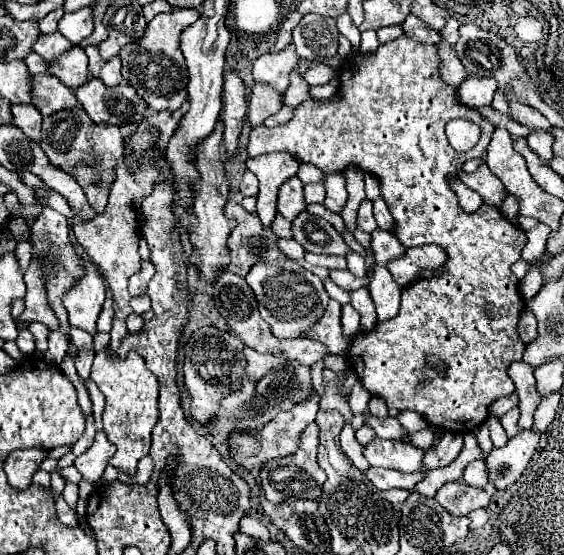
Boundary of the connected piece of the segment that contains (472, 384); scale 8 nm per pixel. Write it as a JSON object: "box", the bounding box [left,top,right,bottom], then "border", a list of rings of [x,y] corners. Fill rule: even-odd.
{"box":[247,35,527,433],"border":[[[403,35],[403,37],[399,37],[399,39],[393,39],[393,41],[389,41],[389,43],[379,45],[377,53],[373,53],[373,55],[371,55],[371,53],[359,53],[359,51],[357,51],[357,53],[351,53],[349,57],[345,57],[345,59],[341,61],[341,65],[339,65],[339,99],[337,99],[337,101],[331,101],[331,103],[305,101],[305,103],[301,103],[299,107],[295,107],[295,113],[293,113],[291,121],[287,121],[287,123],[283,123],[283,125],[277,125],[277,127],[273,127],[273,129],[269,129],[269,127],[265,127],[265,125],[259,125],[257,129],[253,129],[251,135],[249,135],[249,145],[247,145],[249,157],[257,157],[257,155],[265,155],[265,153],[281,153],[281,151],[287,151],[287,153],[291,153],[297,161],[301,161],[301,163],[311,163],[311,165],[319,167],[321,171],[329,171],[329,173],[331,173],[331,171],[343,171],[345,167],[351,167],[351,165],[353,165],[353,167],[359,167],[359,169],[363,169],[363,171],[367,171],[367,173],[371,173],[371,175],[375,175],[375,177],[379,179],[379,185],[381,185],[381,195],[383,195],[385,203],[389,205],[391,215],[393,215],[393,219],[395,219],[395,225],[397,225],[395,235],[401,239],[401,243],[407,248],[435,243],[441,245],[441,247],[449,253],[449,259],[447,259],[449,272],[443,272],[442,269],[439,275],[431,279],[418,279],[427,281],[413,281],[409,287],[403,289],[403,295],[401,295],[401,309],[399,309],[397,317],[393,317],[393,319],[389,319],[389,321],[381,321],[381,323],[375,325],[375,329],[371,329],[371,331],[359,331],[359,333],[353,337],[353,341],[351,341],[351,345],[349,345],[349,351],[347,351],[347,363],[349,363],[349,367],[355,371],[355,375],[359,377],[359,381],[363,383],[363,387],[365,387],[371,395],[383,397],[389,407],[395,407],[395,409],[401,409],[401,411],[417,411],[417,413],[423,415],[423,419],[427,419],[431,425],[435,425],[435,427],[439,427],[439,429],[443,429],[443,431],[457,431],[457,433],[467,433],[467,431],[473,431],[475,427],[479,427],[479,425],[489,417],[489,407],[491,407],[491,403],[497,401],[497,399],[501,399],[501,397],[507,397],[507,395],[511,395],[511,393],[515,391],[515,385],[513,385],[511,377],[507,375],[507,365],[513,363],[513,361],[519,361],[521,355],[523,355],[523,351],[525,351],[525,345],[523,345],[523,341],[521,341],[521,337],[519,337],[519,333],[517,333],[517,323],[519,323],[519,317],[521,317],[521,313],[523,313],[523,309],[525,309],[525,301],[523,301],[521,291],[519,291],[519,281],[517,281],[517,277],[511,273],[509,267],[521,257],[521,249],[525,247],[527,235],[525,235],[525,231],[523,231],[517,223],[505,219],[497,207],[481,205],[479,211],[475,211],[473,215],[467,215],[467,213],[461,209],[461,205],[457,203],[455,193],[453,193],[453,191],[449,189],[449,185],[447,185],[447,175],[455,175],[457,169],[463,165],[463,161],[485,155],[485,149],[487,149],[487,145],[489,145],[489,141],[491,141],[493,129],[495,129],[493,123],[489,123],[489,121],[479,113],[479,109],[471,109],[471,107],[459,103],[459,87],[453,87],[453,85],[449,85],[449,83],[443,81],[443,77],[441,77],[441,57],[439,57],[437,45],[419,43],[419,41],[413,41],[411,37]],[[457,117],[469,119],[469,121],[473,121],[473,123],[477,123],[477,125],[481,127],[481,139],[479,139],[479,143],[477,143],[469,153],[457,153],[457,151],[449,145],[449,141],[447,141],[447,137],[445,137],[445,123],[447,123],[449,119],[457,119]],[[427,357],[437,357],[437,359],[441,359],[445,369],[437,369],[437,367],[433,369],[433,367],[429,367],[429,365],[427,365]],[[425,379],[429,381],[427,385],[423,385]]]}

